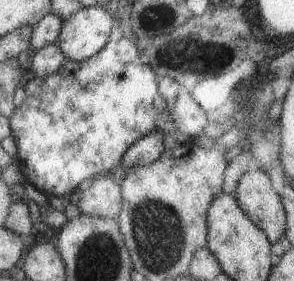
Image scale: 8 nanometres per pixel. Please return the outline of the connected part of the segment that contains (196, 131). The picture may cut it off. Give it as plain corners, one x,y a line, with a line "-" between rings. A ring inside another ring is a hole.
184,90
174,99
172,106
174,128
184,136
197,137
209,123
205,110
192,98
189,90

